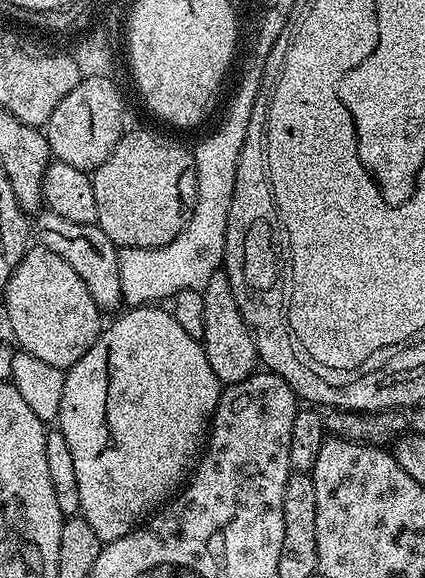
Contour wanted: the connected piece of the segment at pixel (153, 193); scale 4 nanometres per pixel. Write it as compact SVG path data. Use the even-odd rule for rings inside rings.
M125 131L110 158L91 173L94 198L98 201L96 223L117 248L166 246L186 226L196 201L196 162L191 151L180 144L167 144L152 132Z

